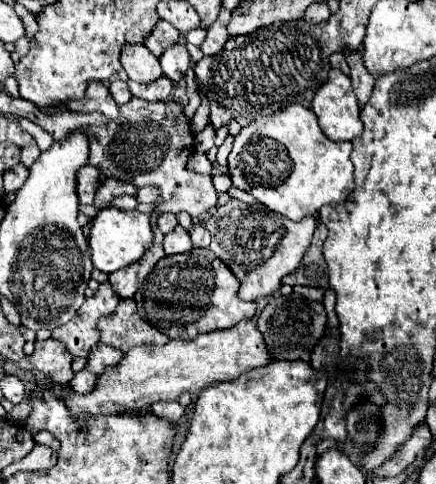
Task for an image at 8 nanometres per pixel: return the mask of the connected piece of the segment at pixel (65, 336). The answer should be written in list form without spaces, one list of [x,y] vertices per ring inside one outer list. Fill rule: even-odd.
[[[110,281],[100,283],[94,297],[88,297],[78,313],[62,327],[52,331],[52,337],[66,343],[68,351],[76,357],[88,357],[90,349],[100,341],[98,321],[108,313],[114,313],[120,297],[116,297]]]

